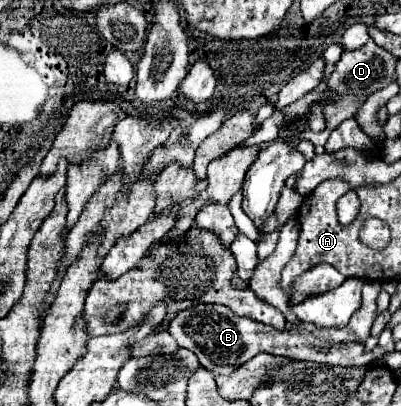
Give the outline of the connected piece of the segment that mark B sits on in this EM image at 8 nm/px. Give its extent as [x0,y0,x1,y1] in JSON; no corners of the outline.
[168,303,384,375]

